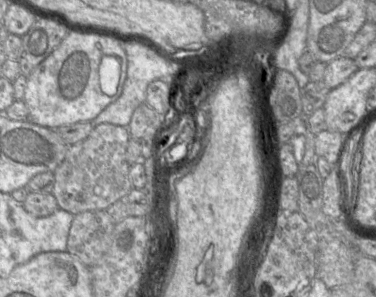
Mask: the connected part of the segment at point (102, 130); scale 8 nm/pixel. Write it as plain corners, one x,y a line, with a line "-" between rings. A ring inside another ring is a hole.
102,123
95,126
84,141
69,146
63,161
53,171
55,184
52,195
56,198
59,208
76,215
84,211
106,210
125,197
133,189
129,176
130,164
126,158
129,140
127,127

